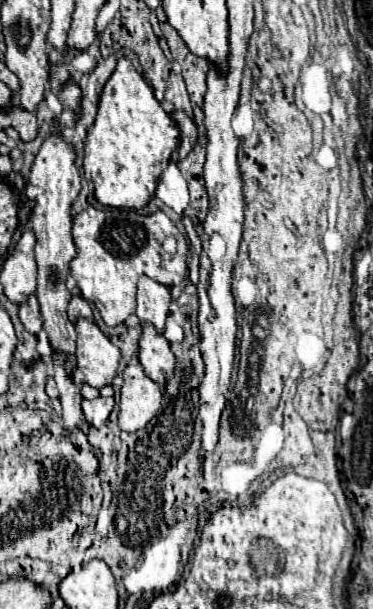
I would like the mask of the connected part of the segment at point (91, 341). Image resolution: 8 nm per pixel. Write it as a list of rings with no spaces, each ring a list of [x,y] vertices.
[[[92,319],[76,321],[76,365],[90,387],[110,385],[116,377],[120,349],[96,327]]]

